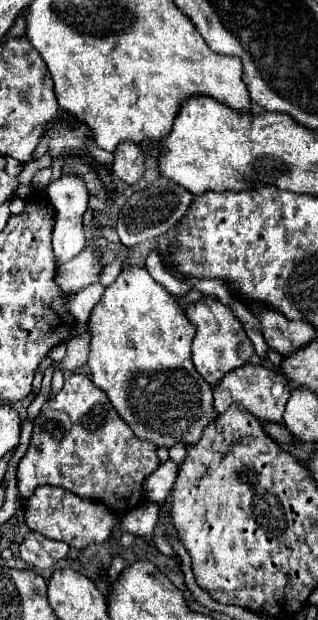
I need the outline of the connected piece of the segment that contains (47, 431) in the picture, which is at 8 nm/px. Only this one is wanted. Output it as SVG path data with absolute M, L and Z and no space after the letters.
M73 374L35 418L31 446L17 468L17 488L21 500L27 500L41 484L59 486L105 504L117 516L125 516L145 502L143 482L159 464L157 446L137 440L89 376Z

